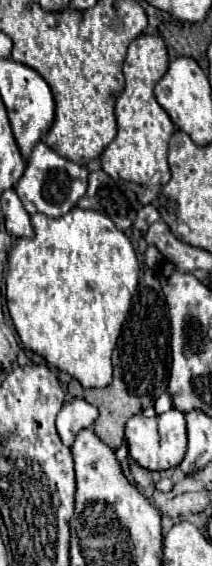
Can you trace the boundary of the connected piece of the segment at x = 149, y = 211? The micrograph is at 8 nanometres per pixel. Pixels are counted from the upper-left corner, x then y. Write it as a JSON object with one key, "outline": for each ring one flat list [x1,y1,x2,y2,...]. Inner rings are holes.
{"outline":[[149,204,149,206,143,206,139,212,137,212,137,220,135,220,135,226,141,230,141,232,145,232,153,222,157,222,159,220,159,212,157,212,157,208,153,206,153,204]]}

